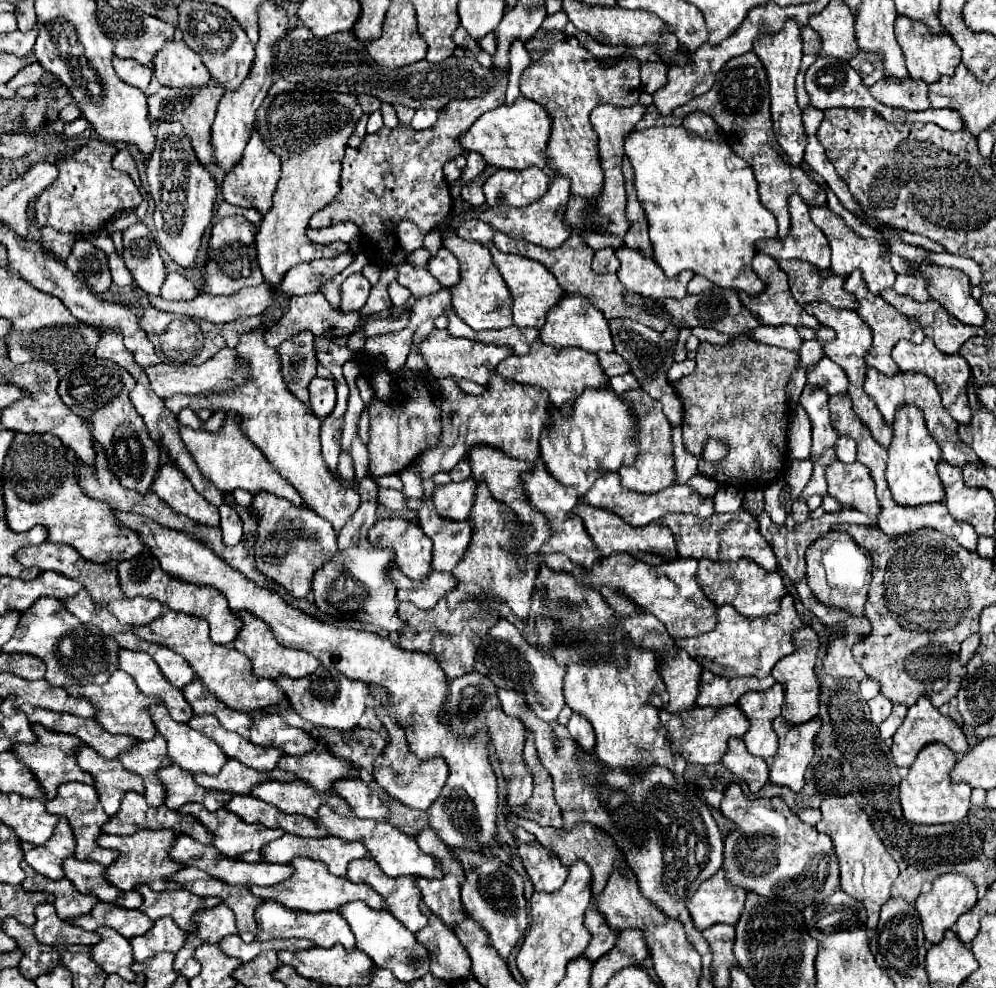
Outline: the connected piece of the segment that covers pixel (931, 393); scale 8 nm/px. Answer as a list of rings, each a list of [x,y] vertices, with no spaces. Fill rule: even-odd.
[[[868,367],[866,369],[866,379],[864,379],[864,391],[868,393],[868,397],[876,403],[876,407],[880,409],[882,417],[886,419],[888,425],[892,425],[892,417],[898,409],[898,405],[902,403],[912,403],[916,405],[922,413],[924,413],[924,419],[926,419],[926,427],[928,427],[928,433],[934,437],[934,441],[940,445],[942,449],[942,457],[950,463],[950,465],[964,465],[964,463],[978,463],[980,459],[976,457],[976,453],[972,453],[972,447],[964,445],[964,441],[960,441],[958,437],[958,423],[950,417],[950,413],[944,409],[942,401],[940,401],[940,395],[938,395],[938,389],[934,385],[934,381],[922,373],[914,373],[914,371],[900,371],[892,377]]]

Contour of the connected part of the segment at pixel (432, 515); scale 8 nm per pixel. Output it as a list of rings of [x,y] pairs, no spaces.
[[[424,483],[422,507],[418,509],[420,527],[432,539],[432,567],[434,571],[452,573],[452,569],[462,561],[470,539],[472,539],[472,525],[470,521],[450,521],[436,513],[432,505],[434,483]]]

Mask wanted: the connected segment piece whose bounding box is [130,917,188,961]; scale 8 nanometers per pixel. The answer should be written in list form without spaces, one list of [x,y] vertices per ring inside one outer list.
[[[162,917],[154,923],[150,931],[144,935],[132,937],[130,945],[134,951],[136,961],[146,961],[148,957],[154,957],[156,953],[176,953],[182,949],[188,933],[182,929],[176,929],[176,923],[170,917]]]

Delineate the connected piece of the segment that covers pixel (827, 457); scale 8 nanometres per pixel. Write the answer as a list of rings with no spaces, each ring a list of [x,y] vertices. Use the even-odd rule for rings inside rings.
[[[826,449],[824,457],[814,465],[814,473],[812,473],[812,477],[810,477],[808,485],[806,485],[806,489],[802,491],[804,499],[808,499],[810,495],[822,495],[822,497],[826,495],[826,467],[828,467],[830,463],[834,463],[834,461],[836,461],[834,449]]]

